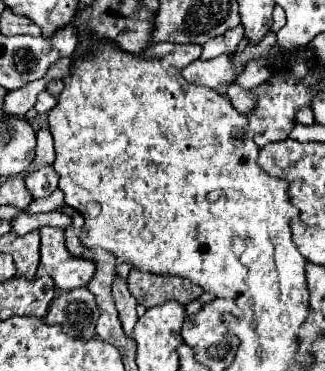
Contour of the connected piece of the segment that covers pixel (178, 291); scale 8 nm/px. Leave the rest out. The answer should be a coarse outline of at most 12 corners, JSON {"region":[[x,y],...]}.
{"region":[[129,273],[129,291],[143,307],[187,305],[203,289],[177,275]]}

